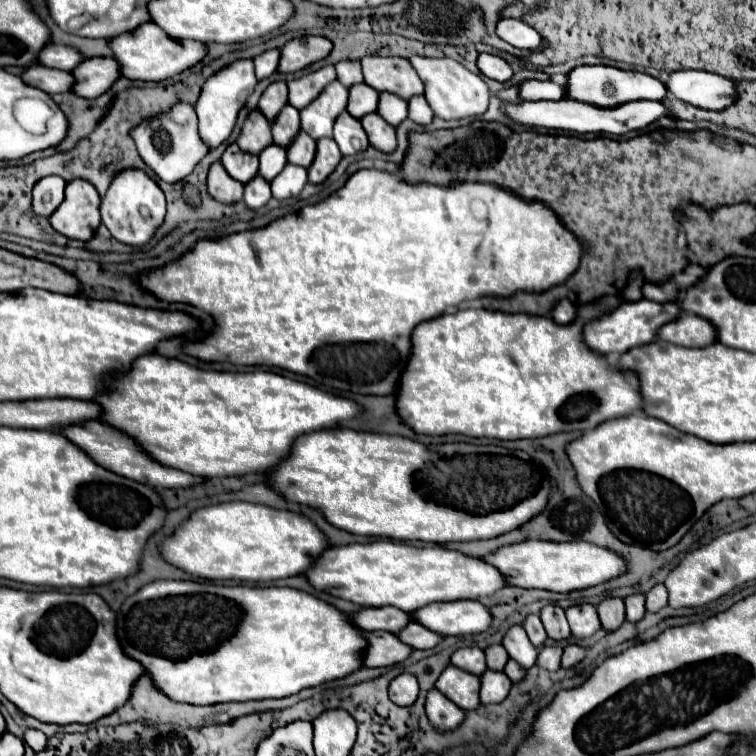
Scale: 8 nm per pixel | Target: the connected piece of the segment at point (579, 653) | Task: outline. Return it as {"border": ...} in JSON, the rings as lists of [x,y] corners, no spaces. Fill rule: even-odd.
{"border":[[[569,644],[563,652],[563,660],[561,660],[561,666],[563,668],[573,668],[575,664],[579,664],[585,656],[585,648],[577,646],[577,644]]]}

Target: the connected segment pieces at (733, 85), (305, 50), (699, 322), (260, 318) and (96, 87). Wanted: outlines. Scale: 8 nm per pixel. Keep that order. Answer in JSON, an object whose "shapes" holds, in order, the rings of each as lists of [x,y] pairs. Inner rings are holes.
{"shapes":[[[[703,70],[673,72],[667,88],[675,98],[705,110],[723,110],[737,98],[737,82]]],[[[303,36],[289,40],[281,50],[279,72],[297,72],[305,66],[325,58],[331,52],[333,44],[323,36]]],[[[679,314],[675,320],[663,324],[657,330],[657,338],[677,344],[677,346],[685,346],[685,348],[705,348],[713,342],[717,342],[717,334],[715,328],[705,322],[703,318],[695,316],[695,314]]],[[[359,170],[343,184],[343,188],[313,206],[305,206],[299,214],[287,214],[263,228],[235,232],[219,240],[199,240],[191,250],[181,254],[181,258],[165,264],[163,268],[145,270],[137,278],[137,282],[143,292],[157,296],[163,302],[191,304],[213,318],[215,326],[207,338],[183,344],[183,352],[193,358],[199,358],[203,362],[215,360],[207,358],[207,346],[213,346],[231,364],[275,366],[293,374],[307,376],[325,390],[341,390],[363,396],[387,396],[397,390],[399,374],[411,354],[411,332],[419,322],[435,318],[447,306],[457,306],[467,298],[473,300],[485,294],[509,296],[509,292],[517,290],[543,292],[555,284],[565,282],[577,270],[577,256],[581,256],[581,244],[577,244],[577,238],[569,234],[567,228],[557,220],[557,216],[553,216],[553,212],[549,212],[549,208],[545,208],[543,204],[525,204],[525,200],[517,200],[517,196],[509,196],[509,192],[501,192],[501,188],[493,188],[487,184],[455,184],[449,188],[435,188],[431,184],[409,186],[399,176],[389,172]]],[[[89,58],[89,60],[83,60],[83,62],[73,70],[73,78],[75,78],[75,82],[73,82],[73,86],[71,86],[71,92],[73,92],[75,96],[93,100],[93,98],[105,94],[105,92],[111,88],[111,84],[119,78],[119,66],[117,66],[117,62],[115,62],[113,58]]]]}

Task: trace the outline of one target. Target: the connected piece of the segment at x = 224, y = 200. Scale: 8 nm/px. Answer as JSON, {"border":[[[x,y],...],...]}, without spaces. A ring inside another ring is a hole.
{"border":[[[221,162],[211,164],[207,176],[207,188],[209,194],[221,204],[233,204],[243,198],[243,184],[233,180]]]}

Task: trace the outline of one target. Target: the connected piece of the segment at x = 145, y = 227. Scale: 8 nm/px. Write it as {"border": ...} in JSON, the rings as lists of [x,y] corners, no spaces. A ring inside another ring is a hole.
{"border":[[[127,168],[115,174],[111,186],[101,198],[101,222],[107,226],[113,238],[129,246],[143,246],[151,240],[155,230],[163,224],[165,218],[165,194],[157,186],[157,182],[145,172],[137,168]]]}

